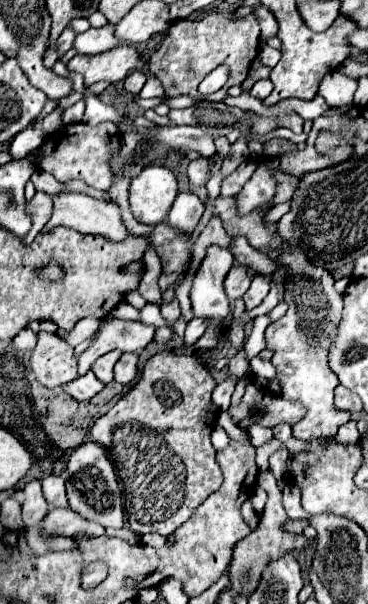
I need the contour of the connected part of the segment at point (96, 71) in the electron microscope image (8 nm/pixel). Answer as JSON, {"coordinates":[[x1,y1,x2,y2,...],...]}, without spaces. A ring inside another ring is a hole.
{"coordinates":[[119,44,103,54,77,54,69,60,69,70,85,76,85,86,95,82,119,82,133,70,141,70,145,60,129,44]]}

